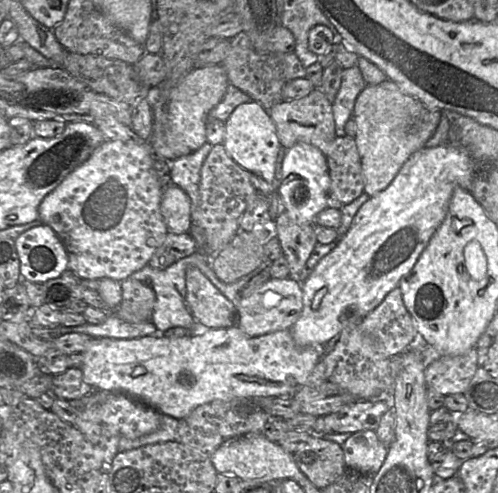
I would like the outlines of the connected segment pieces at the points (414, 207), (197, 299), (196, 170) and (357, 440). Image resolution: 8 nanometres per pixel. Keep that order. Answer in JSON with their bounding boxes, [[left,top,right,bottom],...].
[[290,142,473,347],[186,266,237,329],[170,141,212,208],[341,430,388,477]]

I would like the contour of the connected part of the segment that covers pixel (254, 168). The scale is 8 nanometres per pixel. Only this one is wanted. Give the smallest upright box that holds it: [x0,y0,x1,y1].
[223,101,281,185]

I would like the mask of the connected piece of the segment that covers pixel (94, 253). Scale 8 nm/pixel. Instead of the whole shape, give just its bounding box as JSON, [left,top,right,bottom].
[38,140,168,282]

